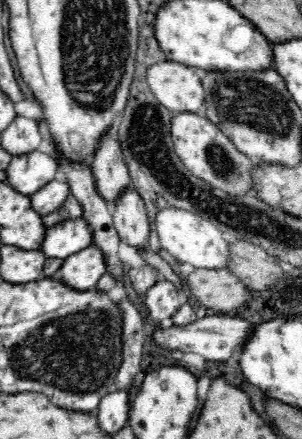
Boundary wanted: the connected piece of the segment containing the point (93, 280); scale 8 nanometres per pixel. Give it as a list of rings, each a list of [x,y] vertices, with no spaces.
[[[92,244],[68,256],[61,264],[58,278],[70,288],[86,291],[95,288],[105,272],[101,249]]]

